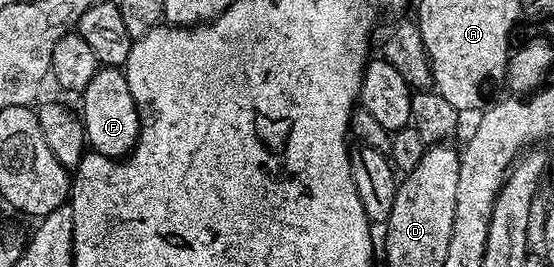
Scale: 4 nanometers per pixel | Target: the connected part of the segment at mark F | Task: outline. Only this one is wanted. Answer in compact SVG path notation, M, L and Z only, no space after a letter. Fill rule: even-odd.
M102 66L96 76L88 80L80 92L80 98L80 117L89 149L109 158L125 159L138 142L138 109L132 100L125 73L116 66Z

